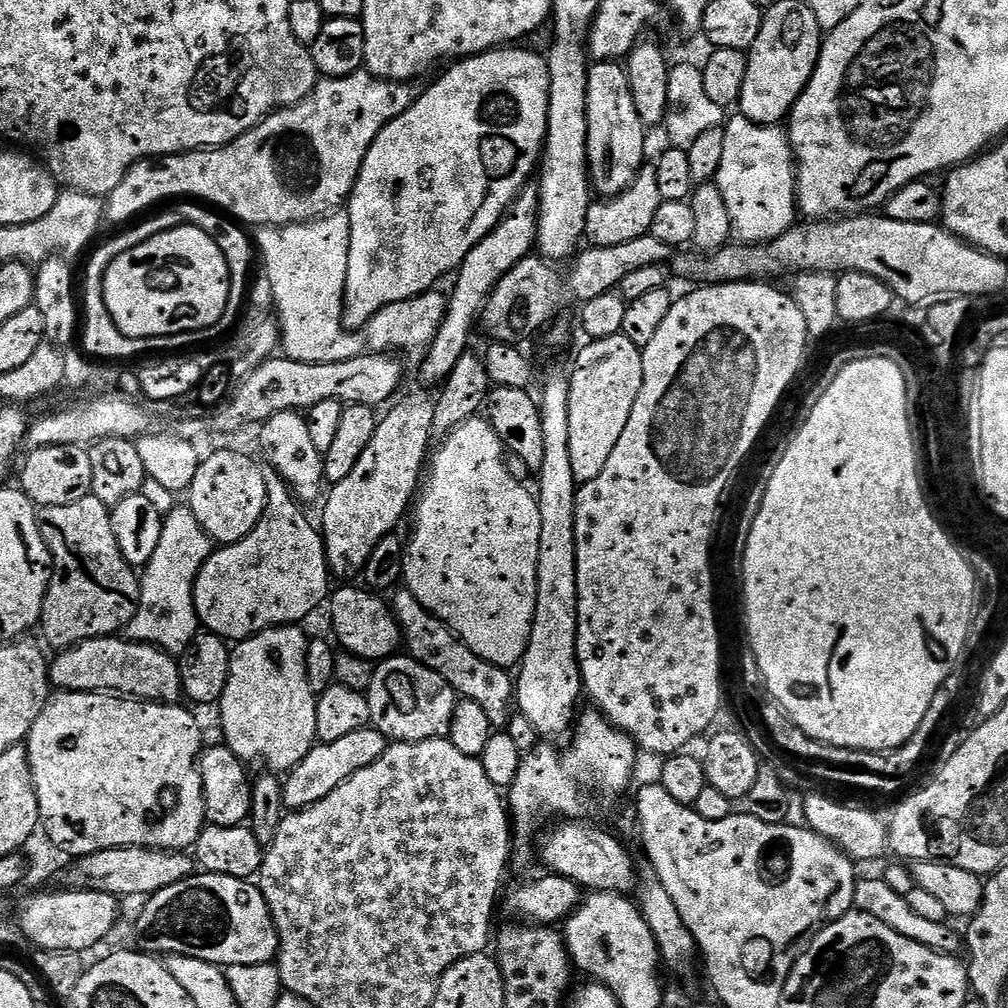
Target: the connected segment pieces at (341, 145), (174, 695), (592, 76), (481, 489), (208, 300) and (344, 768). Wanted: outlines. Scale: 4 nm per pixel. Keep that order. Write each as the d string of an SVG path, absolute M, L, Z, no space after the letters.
M361 70L350 74L346 78L338 78L337 80L321 79L317 83L316 89L311 92L300 103L295 104L292 108L281 108L278 112L273 112L271 116L266 117L264 121L257 124L255 128L251 128L246 134L242 134L234 142L224 144L221 148L209 148L199 152L180 152L177 156L157 156L147 160L140 160L133 168L127 172L122 178L122 182L118 182L118 186L114 191L106 197L106 220L110 225L124 224L127 220L135 218L139 212L144 212L147 208L152 208L155 204L160 204L163 200L172 200L175 196L192 196L193 201L203 202L205 205L211 206L213 209L219 210L221 213L227 214L229 217L235 218L241 225L256 224L257 229L262 228L284 228L288 224L306 224L309 220L318 220L322 216L329 216L331 212L343 209L349 196L351 196L358 174L362 170L362 162L366 162L366 154L370 150L370 146L374 142L374 138L378 138L378 134L390 122L394 122L394 118L398 118L403 112L412 105L412 101L416 99L418 92L411 83L397 82L394 80L383 80L377 76L372 76L367 70Z
M119 635L96 636L93 640L84 640L81 644L63 649L57 660L50 664L50 680L57 689L72 692L107 692L119 694L125 698L137 700L151 700L161 704L174 704L181 699L180 665L177 657L171 652L165 652L154 644L146 644L139 640L123 638Z
M596 62L589 67L586 106L590 183L601 197L611 198L630 187L646 160L646 126L638 118L638 110L634 110L634 98L630 94L630 82L623 63Z
M471 416L441 440L440 449L431 453L430 467L415 505L416 529L412 541L406 544L402 580L426 611L447 624L474 654L496 667L512 670L524 656L534 622L542 514L530 488L528 492L529 485L506 470L505 446L487 419Z
M183 227L168 228L126 249L121 256L113 255L109 259L108 268L104 271L106 310L110 310L110 318L123 336L150 342L155 336L206 330L222 318L230 298L230 270L226 258L222 258L222 250L214 246L214 238L210 238L210 234L201 228Z
M371 726L354 730L354 734L345 734L329 744L317 743L308 751L306 758L302 758L302 762L298 762L290 769L283 781L285 809L308 808L322 798L326 798L358 770L370 766L382 755L385 747L386 737L377 728Z

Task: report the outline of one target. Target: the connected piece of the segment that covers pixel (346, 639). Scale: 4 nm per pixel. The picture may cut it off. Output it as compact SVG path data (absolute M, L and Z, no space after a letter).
M367 587L340 588L331 593L332 632L335 643L345 652L353 652L364 660L379 662L388 659L401 647L400 624L387 599L379 600L375 591Z

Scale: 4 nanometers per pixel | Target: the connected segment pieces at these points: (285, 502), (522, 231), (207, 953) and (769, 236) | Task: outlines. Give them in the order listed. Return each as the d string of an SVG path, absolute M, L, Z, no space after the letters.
M264 466L262 478L266 478L268 501L258 526L254 526L252 533L238 543L217 547L196 575L196 617L207 631L213 632L216 636L223 636L228 642L246 640L266 628L299 625L304 622L300 620L306 619L330 596L330 569L321 529L317 525L315 528L308 521L300 500L293 495L292 489L288 487L287 481L280 476L278 470Z
M532 186L525 187L512 203L512 207L505 212L500 225L490 234L486 234L486 238L482 238L482 242L478 242L478 246L474 246L474 250L470 250L470 254L466 254L466 258L460 263L454 276L456 285L452 288L452 296L450 292L447 297L448 310L444 313L444 321L440 323L439 332L423 353L425 356L420 364L420 376L426 383L443 385L454 366L458 366L458 358L462 358L465 352L469 351L468 335L472 332L472 323L475 320L477 323L481 317L488 295L519 260L523 260L533 251L539 213L539 191Z
M201 871L199 874L193 874L174 882L174 886L166 886L162 890L158 890L153 896L147 897L143 901L144 909L140 912L140 917L136 920L136 932L140 935L139 947L149 954L171 954L174 956L193 956L199 960L205 960L217 966L228 968L230 966L256 966L258 964L271 964L277 959L280 950L280 939L276 933L276 927L272 921L272 915L268 909L268 903L263 894L260 893L259 887L255 883L247 880L239 880L238 878L230 878L226 874L214 874L213 872Z
M739 114L733 116L722 128L725 136L722 162L714 183L722 190L722 198L726 198L735 239L742 244L767 244L798 220L792 143L783 127L755 124Z

